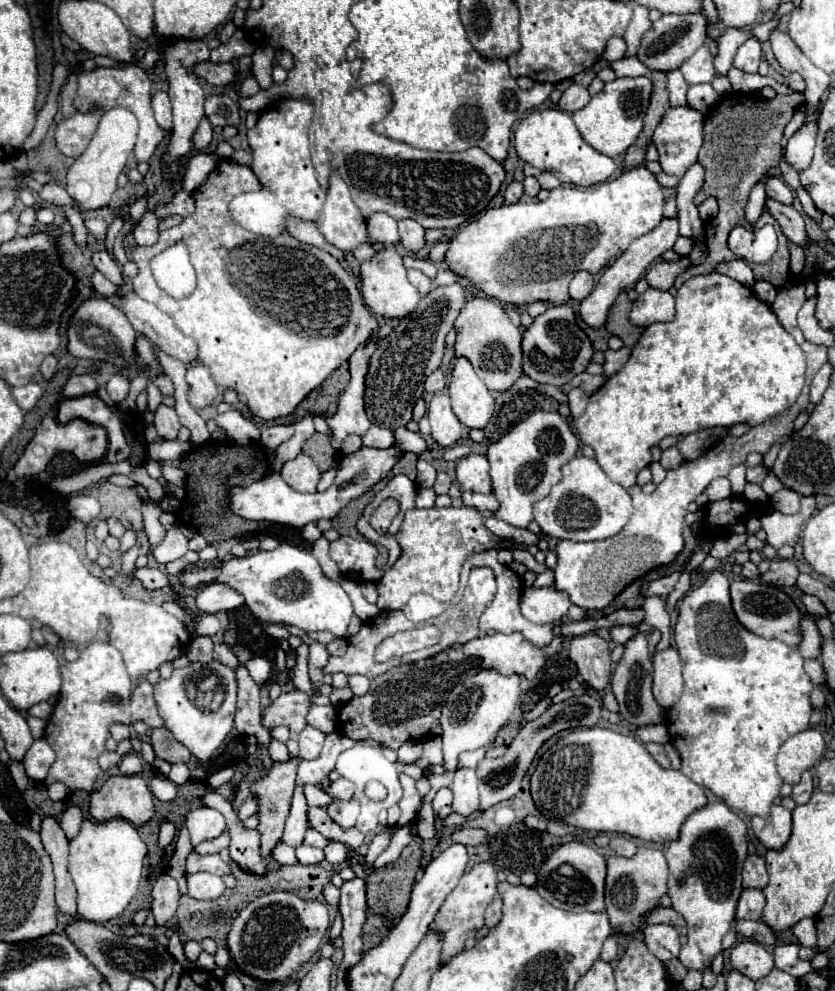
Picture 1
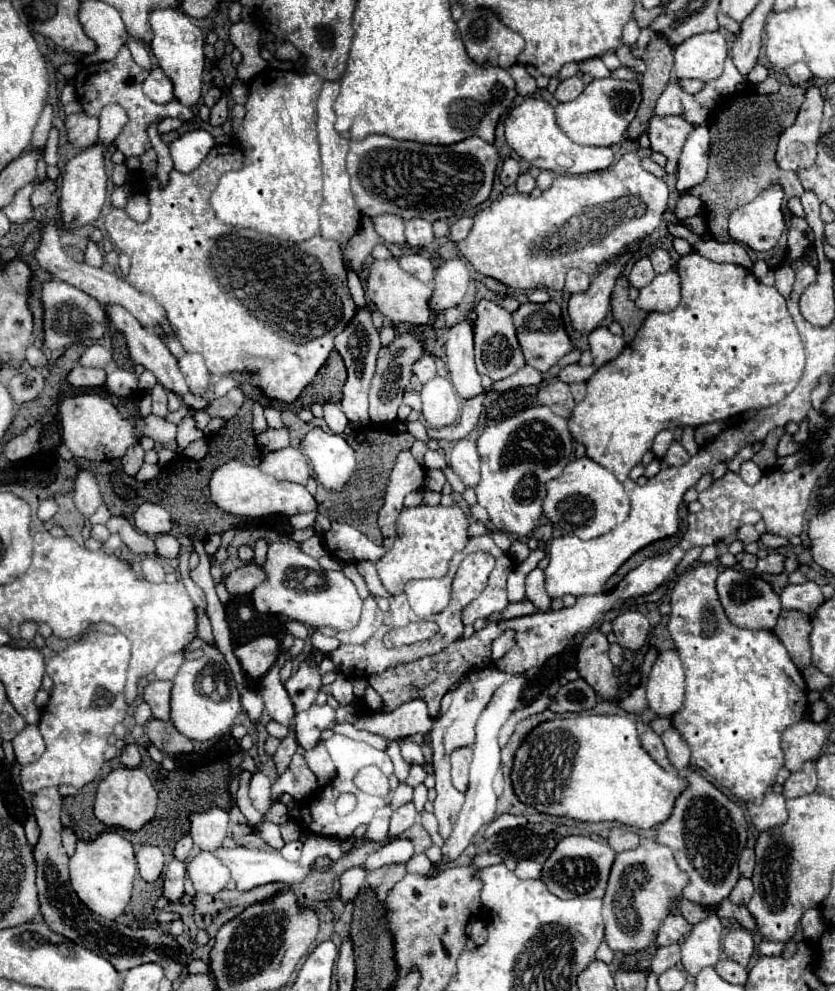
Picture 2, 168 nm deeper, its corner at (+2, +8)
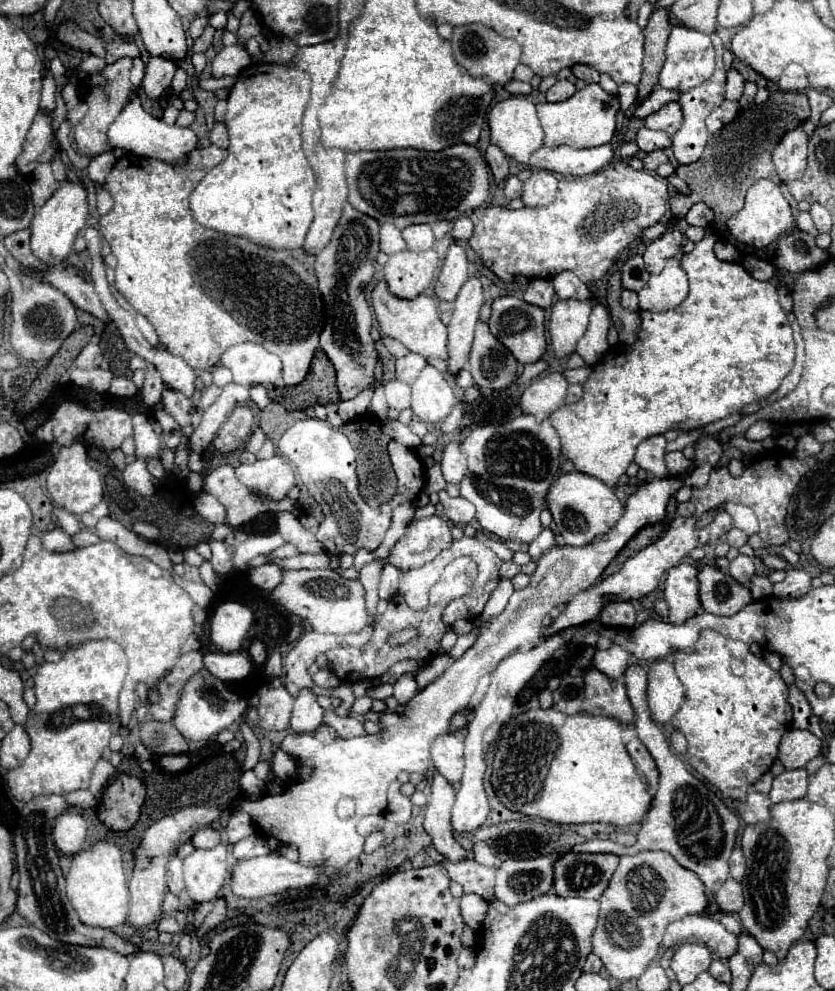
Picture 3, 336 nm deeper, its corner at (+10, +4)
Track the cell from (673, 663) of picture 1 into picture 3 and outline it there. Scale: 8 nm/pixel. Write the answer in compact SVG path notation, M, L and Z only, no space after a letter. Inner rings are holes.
M661 658L649 666L647 672L647 704L651 710L653 722L669 722L685 700L685 690L681 680L675 674L675 668L669 660Z

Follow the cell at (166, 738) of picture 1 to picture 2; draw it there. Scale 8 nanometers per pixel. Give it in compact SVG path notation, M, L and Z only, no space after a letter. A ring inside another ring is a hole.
M151 718L147 724L145 724L145 732L149 736L149 742L153 746L157 746L163 754L169 754L169 756L175 756L175 754L185 754L185 752L193 752L193 742L183 736L171 720L163 722L163 720L157 720L157 718Z

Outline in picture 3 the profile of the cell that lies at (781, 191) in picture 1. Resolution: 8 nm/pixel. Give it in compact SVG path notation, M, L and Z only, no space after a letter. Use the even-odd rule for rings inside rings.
M799 212L799 216L797 216L797 228L803 230L803 232L809 232L809 234L814 237L819 234L819 232L815 230L815 226L813 226L813 220L811 216L809 216L809 212Z

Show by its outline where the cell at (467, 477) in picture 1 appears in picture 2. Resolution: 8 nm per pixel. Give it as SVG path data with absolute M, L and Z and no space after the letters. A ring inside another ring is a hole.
M469 438L459 440L451 450L449 464L465 486L471 486L471 488L477 486L477 482L479 482L479 454L477 454L473 440L469 440Z

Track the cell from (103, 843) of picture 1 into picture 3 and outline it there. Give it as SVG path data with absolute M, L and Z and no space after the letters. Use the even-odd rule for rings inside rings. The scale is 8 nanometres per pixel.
M97 842L91 848L77 852L67 874L67 896L83 924L99 928L115 928L123 924L127 920L129 890L125 884L121 850L115 844Z

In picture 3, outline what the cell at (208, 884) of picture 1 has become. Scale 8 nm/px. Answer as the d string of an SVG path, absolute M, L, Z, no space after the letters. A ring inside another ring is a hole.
M219 844L211 850L195 850L183 860L187 894L195 902L215 900L225 884L229 868L227 846Z

